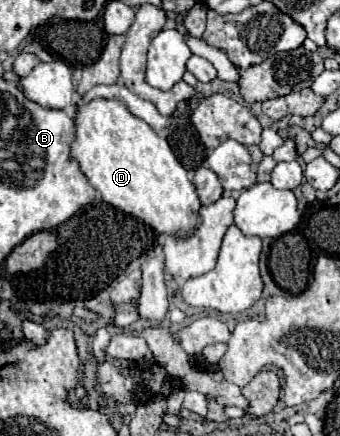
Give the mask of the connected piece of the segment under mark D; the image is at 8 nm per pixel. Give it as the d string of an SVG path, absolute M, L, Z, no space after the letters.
M92 100L92 102L84 104L84 106L80 106L80 108L78 108L78 116L76 116L74 122L76 122L76 140L74 140L74 144L72 144L72 158L76 158L76 160L80 162L80 170L86 174L88 182L100 192L100 196L102 196L104 202L108 202L110 206L114 206L114 208L118 208L118 210L122 210L122 212L126 212L126 214L130 214L130 216L134 216L136 220L148 224L156 234L170 234L170 236L174 236L174 238L190 238L190 236L200 228L200 224L202 224L202 216L200 216L200 206L202 206L202 204L200 204L200 198L198 198L198 194L196 194L196 188L194 188L192 180L188 178L188 170L178 162L178 158L174 156L174 152L172 152L172 148L170 148L170 144L168 144L166 138L160 138L144 120L132 116L132 114L124 108L124 104L120 104L120 102L116 102L116 100Z

